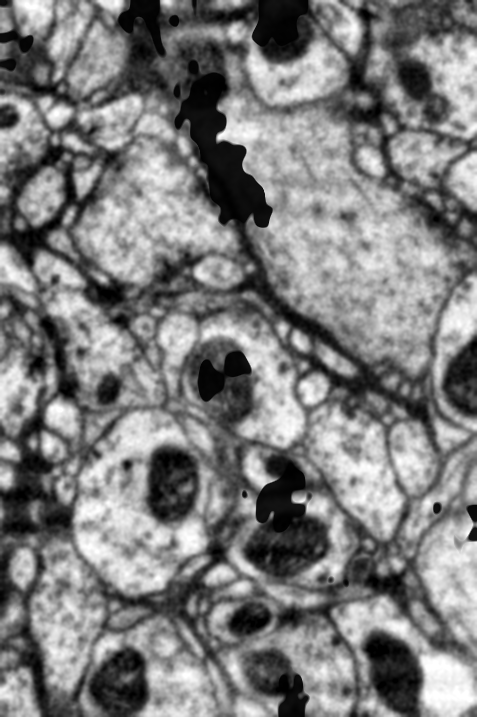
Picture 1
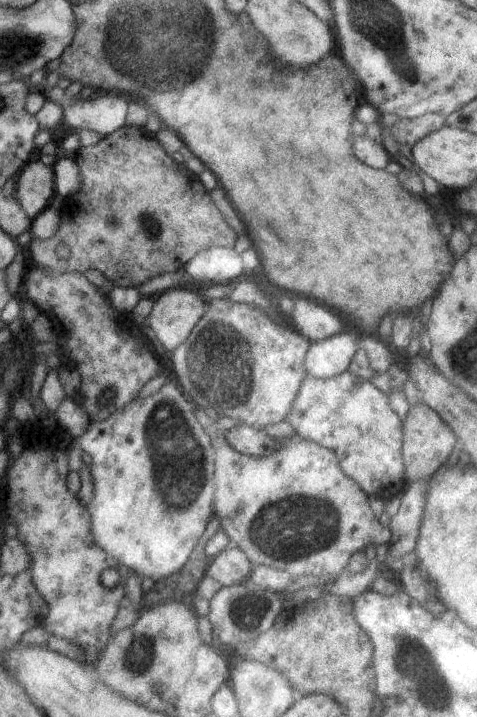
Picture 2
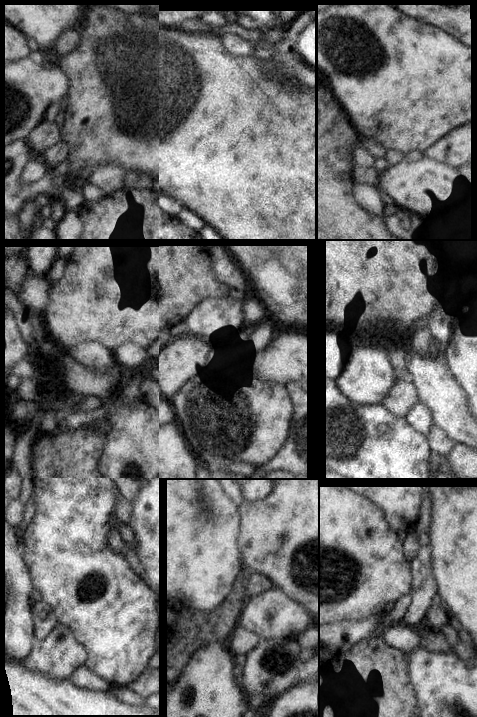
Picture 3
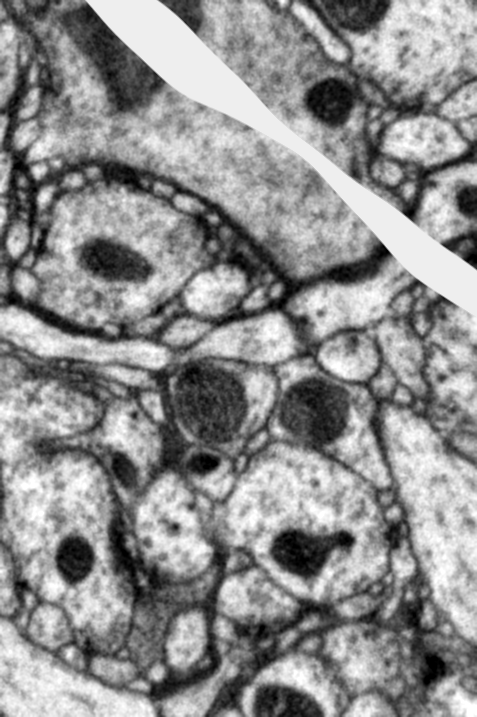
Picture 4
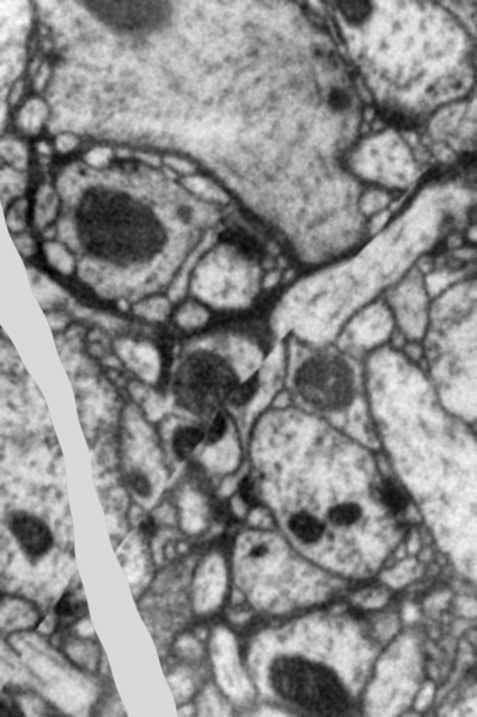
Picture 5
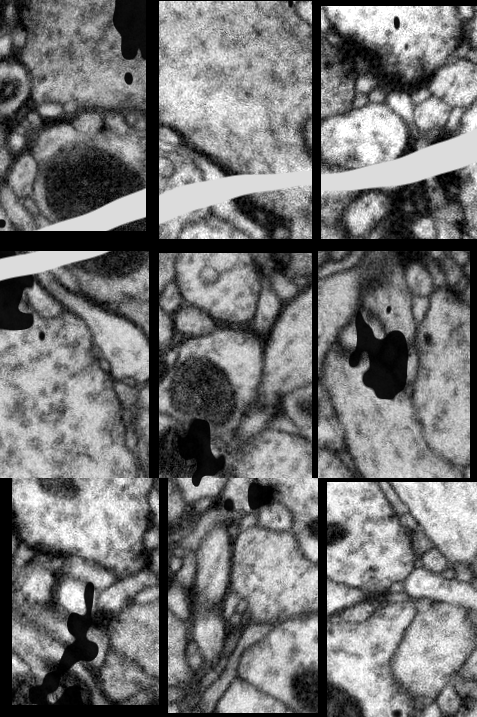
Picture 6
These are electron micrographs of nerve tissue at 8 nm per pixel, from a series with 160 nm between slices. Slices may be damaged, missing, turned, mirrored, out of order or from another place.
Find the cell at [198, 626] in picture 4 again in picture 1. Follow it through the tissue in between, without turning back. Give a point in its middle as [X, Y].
[143, 681]

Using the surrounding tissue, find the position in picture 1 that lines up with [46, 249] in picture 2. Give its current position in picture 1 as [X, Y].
[51, 255]

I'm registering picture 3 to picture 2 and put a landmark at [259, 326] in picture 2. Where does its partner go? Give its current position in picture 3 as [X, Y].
[259, 375]

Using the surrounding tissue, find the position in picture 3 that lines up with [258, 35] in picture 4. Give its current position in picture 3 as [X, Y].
[248, 83]

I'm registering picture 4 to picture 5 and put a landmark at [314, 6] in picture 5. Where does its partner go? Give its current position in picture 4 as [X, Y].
[293, 2]

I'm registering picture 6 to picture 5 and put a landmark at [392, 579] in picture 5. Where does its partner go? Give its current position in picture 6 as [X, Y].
[390, 591]

